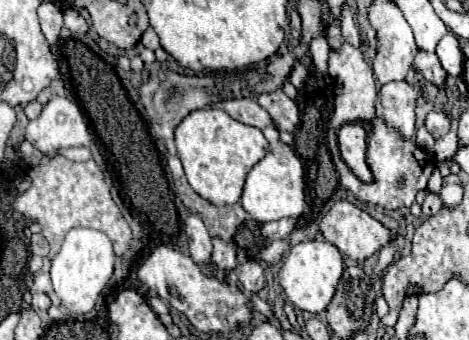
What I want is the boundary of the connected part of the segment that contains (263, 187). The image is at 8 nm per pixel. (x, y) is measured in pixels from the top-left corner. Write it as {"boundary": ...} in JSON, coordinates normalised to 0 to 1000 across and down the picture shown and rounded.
{"boundary":[[[571,371],[559,382],[576,435],[567,465],[559,465],[525,518],[520,565],[512,582],[516,612],[554,659],[597,647],[597,641],[635,641],[650,621],[655,600],[648,562],[652,550],[650,500],[644,488],[644,471],[631,459],[631,447],[606,424],[593,406],[593,382],[584,371]]]}

